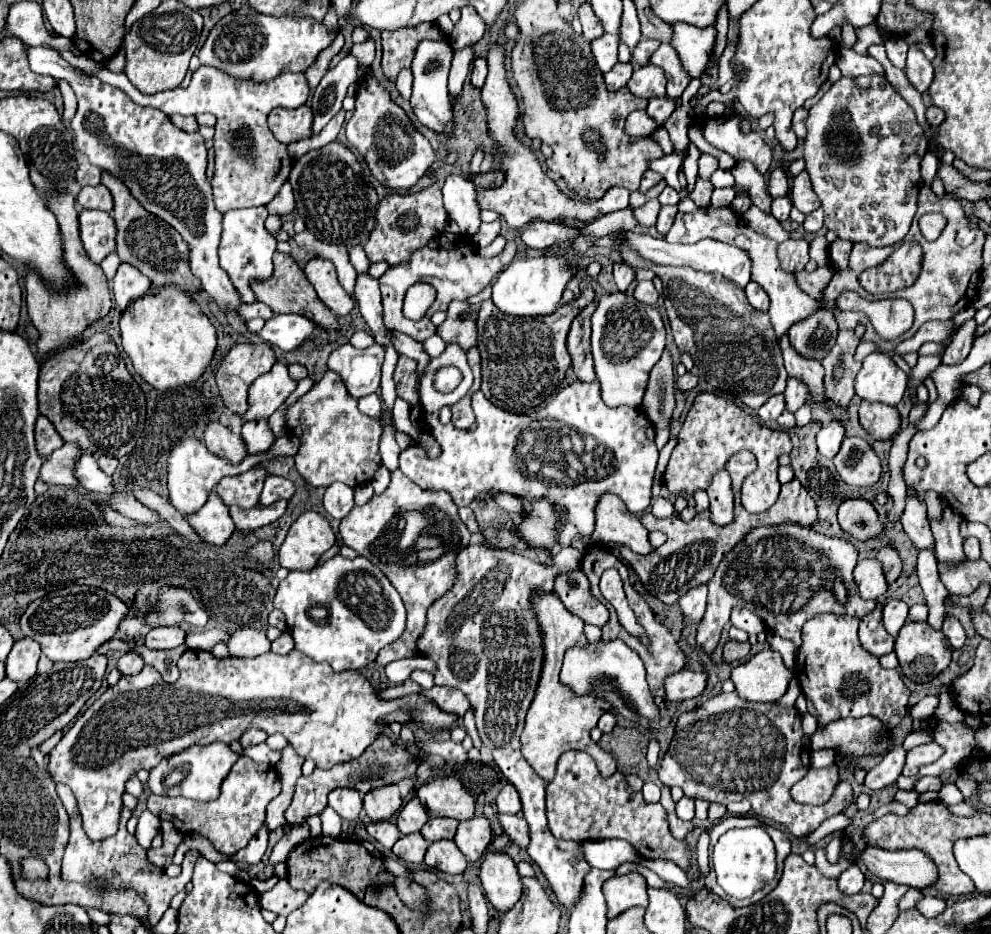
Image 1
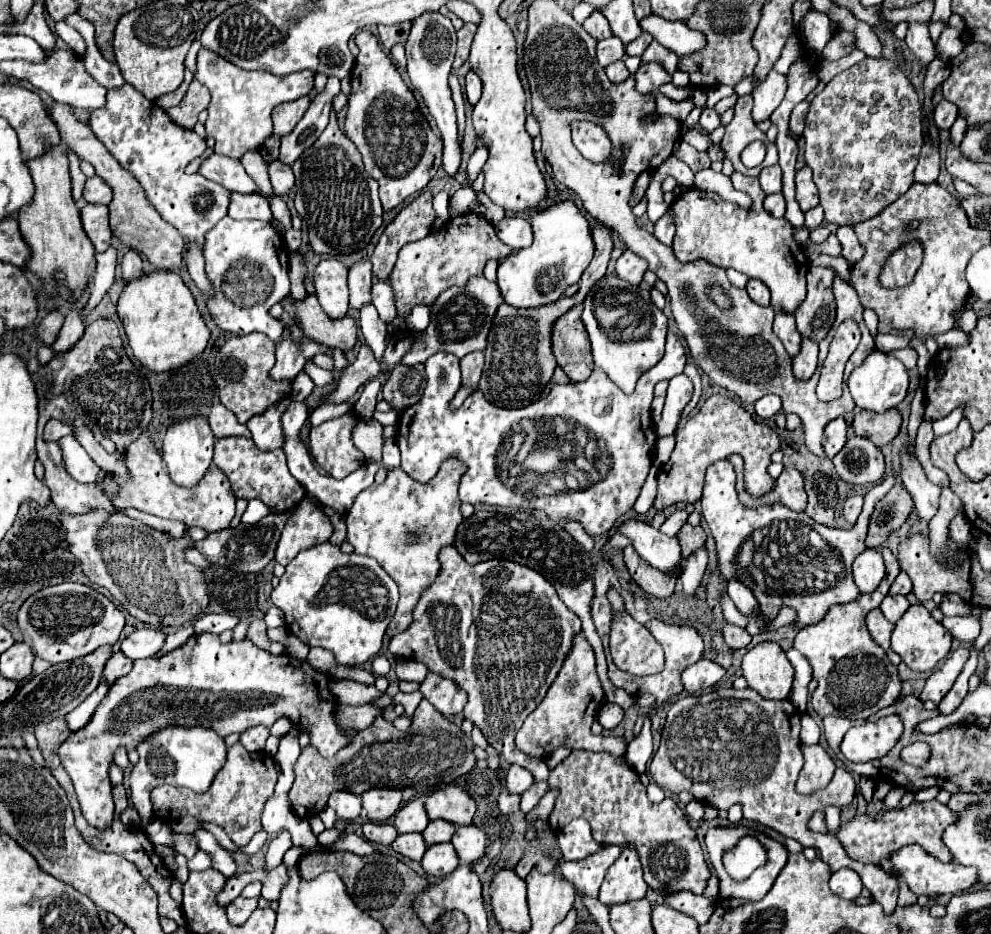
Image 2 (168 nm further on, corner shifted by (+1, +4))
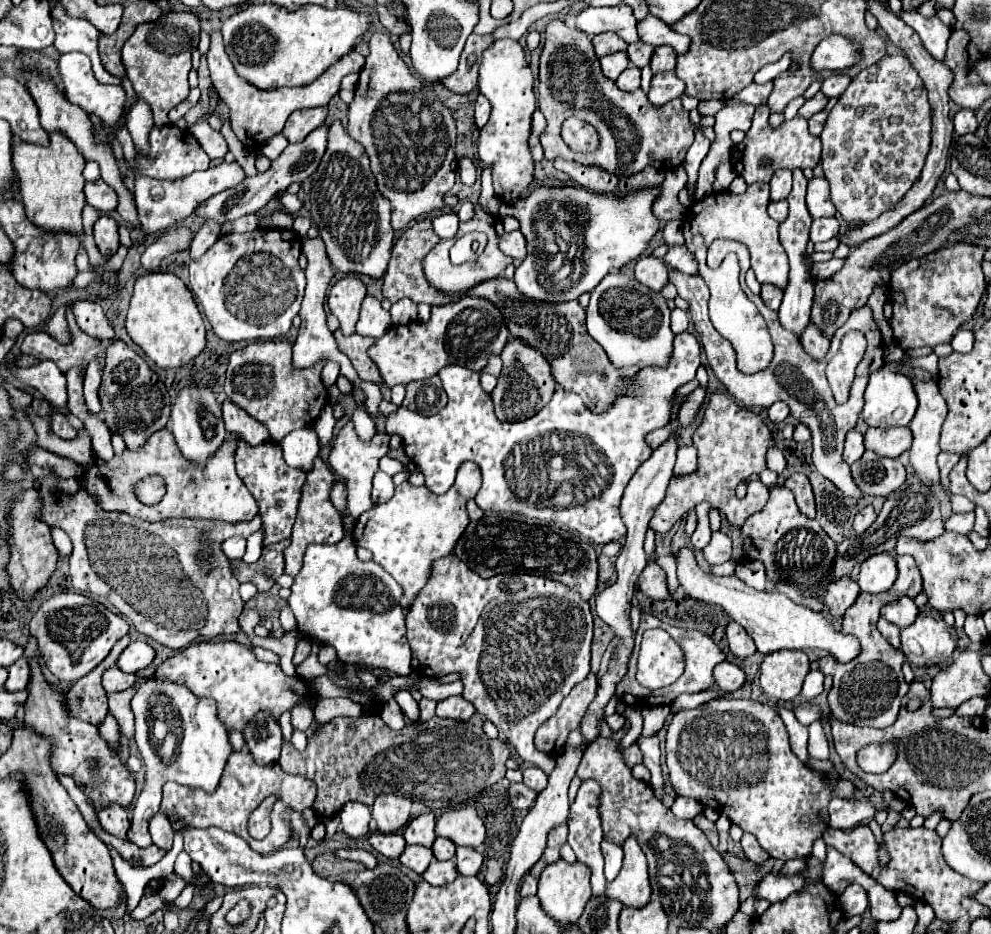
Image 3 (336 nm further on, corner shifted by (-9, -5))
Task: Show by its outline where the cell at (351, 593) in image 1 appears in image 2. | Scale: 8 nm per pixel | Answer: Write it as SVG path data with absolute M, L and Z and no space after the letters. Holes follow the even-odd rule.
M330 542L318 544L300 552L288 566L280 584L272 590L272 602L286 616L286 626L308 646L322 646L334 654L334 660L342 666L360 666L374 658L382 648L382 638L392 622L398 604L398 586L382 570L382 566L370 556L344 554Z

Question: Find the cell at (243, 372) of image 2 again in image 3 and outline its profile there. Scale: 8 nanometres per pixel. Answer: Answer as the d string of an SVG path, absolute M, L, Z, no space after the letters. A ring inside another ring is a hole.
M254 341L244 349L230 355L224 391L238 407L250 417L264 423L274 441L282 441L294 429L312 427L320 411L330 403L328 389L322 383L322 367L326 361L318 361L316 371L312 367L294 369L292 343L288 341Z

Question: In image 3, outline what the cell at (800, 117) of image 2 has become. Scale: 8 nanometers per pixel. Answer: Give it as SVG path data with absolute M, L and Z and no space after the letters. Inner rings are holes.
M820 111L820 113L816 113L808 123L810 123L810 133L812 135L820 135L822 133L822 127L824 127L824 123L826 123L826 119L828 119L828 113L826 111Z

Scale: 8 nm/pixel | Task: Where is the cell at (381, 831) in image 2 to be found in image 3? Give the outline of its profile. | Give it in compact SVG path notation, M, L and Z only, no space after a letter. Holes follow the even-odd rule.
M374 833L370 835L370 845L388 859L398 859L406 847L404 837L400 833L390 833L390 835Z

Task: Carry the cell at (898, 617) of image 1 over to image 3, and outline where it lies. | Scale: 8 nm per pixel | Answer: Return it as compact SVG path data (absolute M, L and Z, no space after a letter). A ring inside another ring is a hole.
M902 597L902 599L890 601L888 605L884 605L882 611L880 611L880 615L886 621L890 621L890 623L898 625L900 629L904 629L910 623L914 623L914 619L918 615L918 607L916 607L916 603L910 597Z

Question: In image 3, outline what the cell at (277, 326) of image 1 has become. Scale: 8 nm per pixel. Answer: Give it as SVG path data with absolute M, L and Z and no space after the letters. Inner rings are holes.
M258 229L252 233L230 233L222 235L202 257L190 263L190 287L198 297L214 333L224 341L256 341L256 339L278 339L292 327L292 319L300 309L304 297L306 277L298 267L302 241L292 229Z

